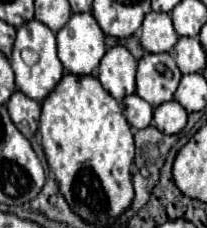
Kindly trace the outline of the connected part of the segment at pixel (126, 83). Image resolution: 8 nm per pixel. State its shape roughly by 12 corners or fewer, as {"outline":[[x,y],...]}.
{"outline":[[123,46],[109,48],[97,80],[121,102],[135,94],[137,60]]}

